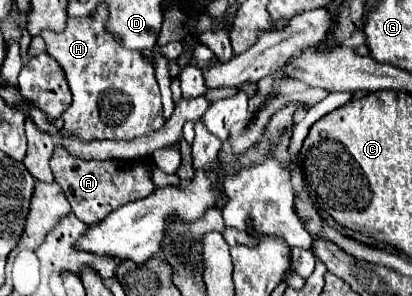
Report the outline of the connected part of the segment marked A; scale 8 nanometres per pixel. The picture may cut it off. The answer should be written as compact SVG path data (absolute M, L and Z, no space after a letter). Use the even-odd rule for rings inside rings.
M55 145L51 155L51 171L55 175L55 181L61 185L65 197L69 199L71 210L77 219L83 223L97 223L97 219L103 219L109 215L109 211L123 207L125 203L137 201L139 197L147 197L155 191L149 171L153 167L151 159L109 159L109 161L85 161L75 155L71 155L65 147Z

